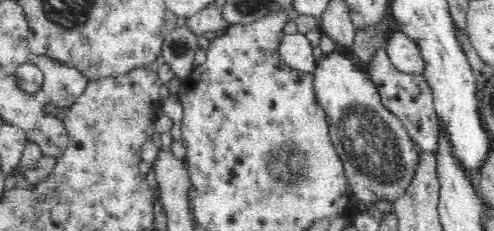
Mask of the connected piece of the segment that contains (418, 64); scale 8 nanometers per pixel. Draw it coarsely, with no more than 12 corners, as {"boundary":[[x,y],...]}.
{"boundary":[[396,31],[387,55],[401,72],[424,74],[419,48]]}

